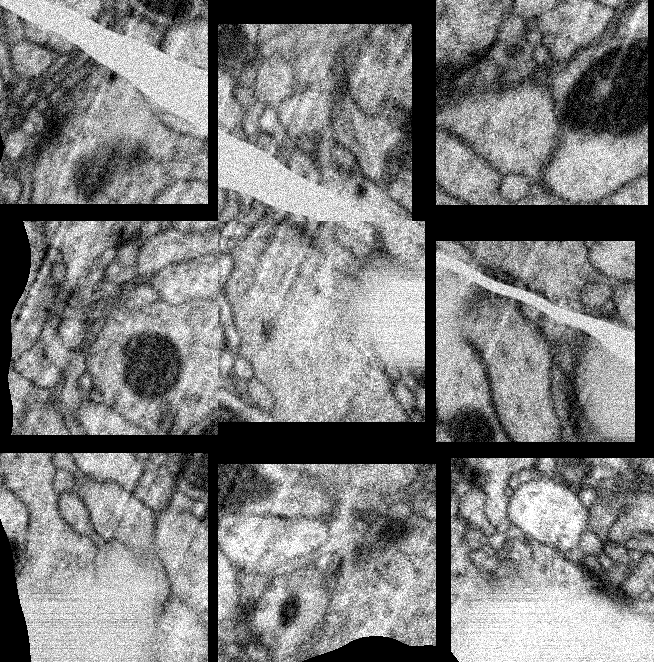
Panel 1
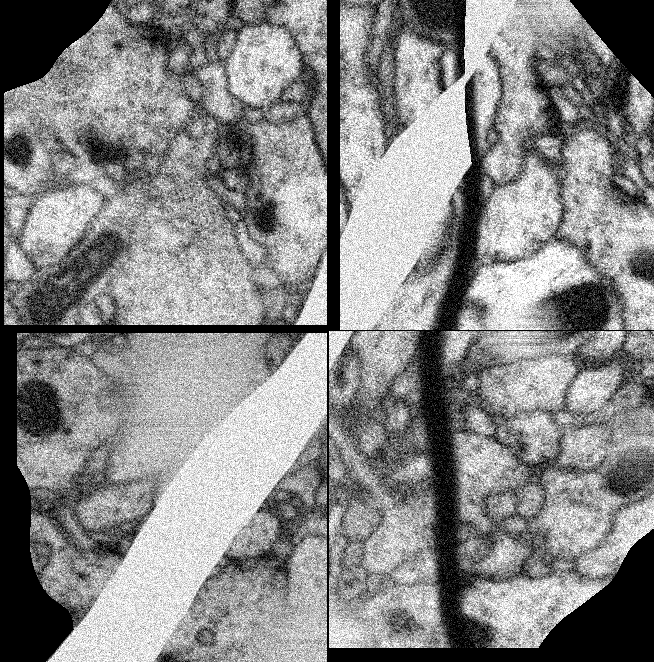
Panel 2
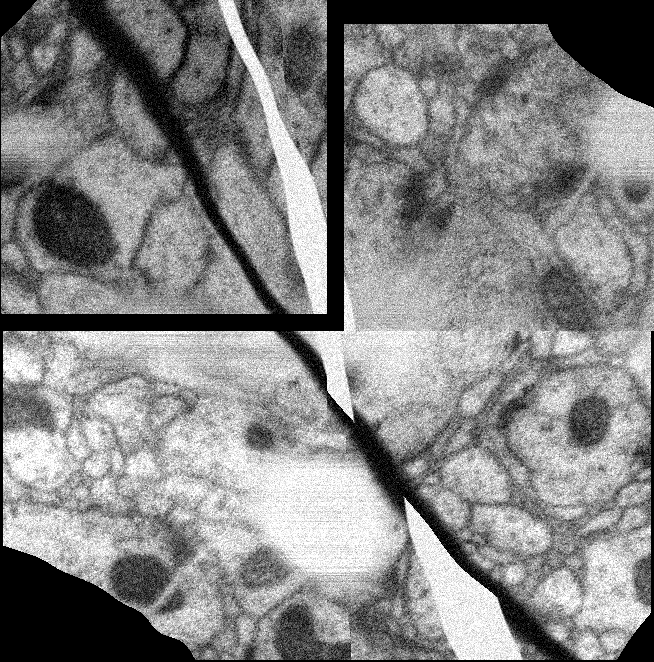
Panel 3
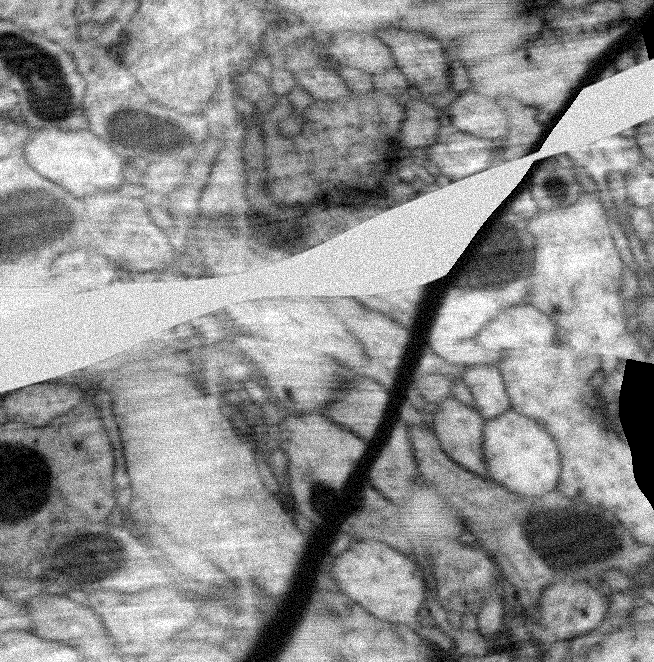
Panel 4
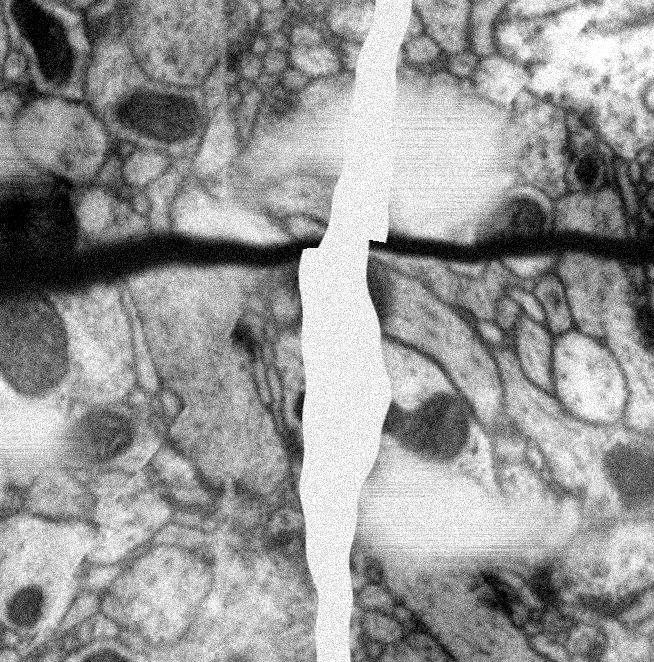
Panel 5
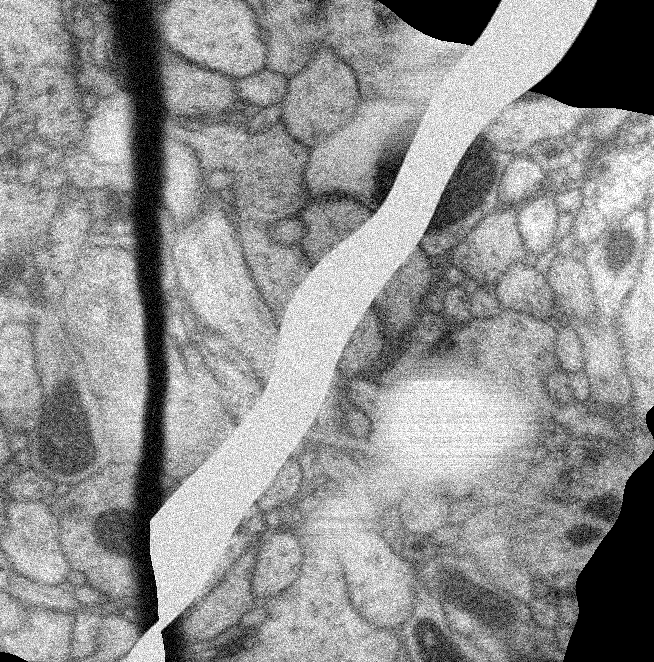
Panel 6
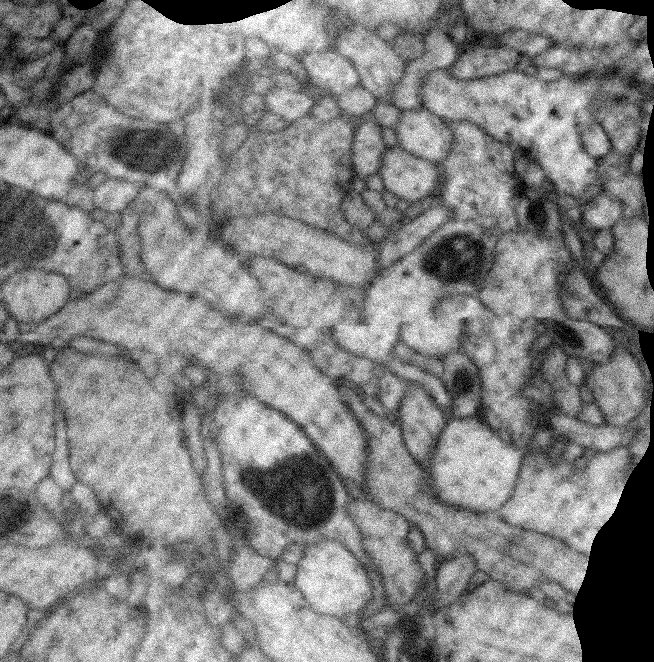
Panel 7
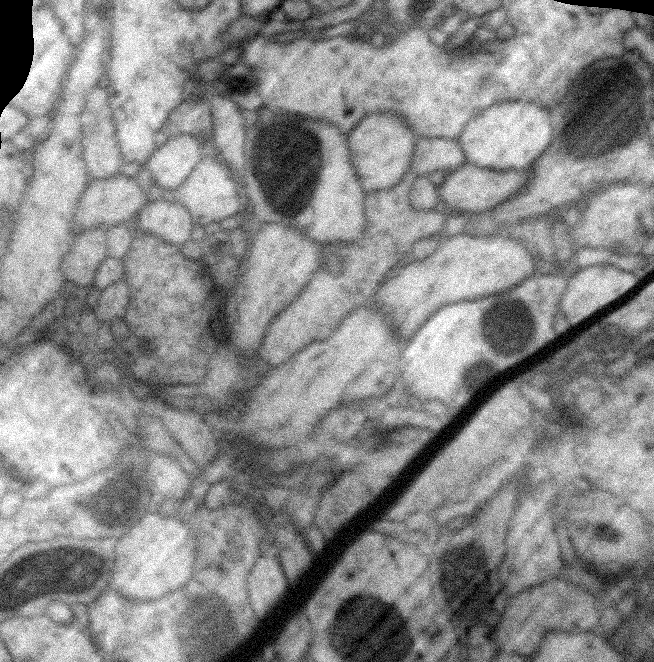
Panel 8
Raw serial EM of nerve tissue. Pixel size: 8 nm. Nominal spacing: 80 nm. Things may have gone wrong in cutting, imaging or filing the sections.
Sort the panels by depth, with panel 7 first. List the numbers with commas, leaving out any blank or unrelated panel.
7, 5, 4, 8, 1, 6, 2, 3

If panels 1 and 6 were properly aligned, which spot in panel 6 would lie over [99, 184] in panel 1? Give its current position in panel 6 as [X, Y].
[268, 660]

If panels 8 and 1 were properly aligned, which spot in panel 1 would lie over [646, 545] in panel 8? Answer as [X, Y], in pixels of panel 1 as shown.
[284, 651]

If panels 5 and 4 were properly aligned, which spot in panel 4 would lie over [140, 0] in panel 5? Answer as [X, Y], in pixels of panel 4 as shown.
[136, 32]

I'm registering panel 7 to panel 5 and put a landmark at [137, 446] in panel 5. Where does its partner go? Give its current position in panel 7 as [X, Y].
[45, 525]

